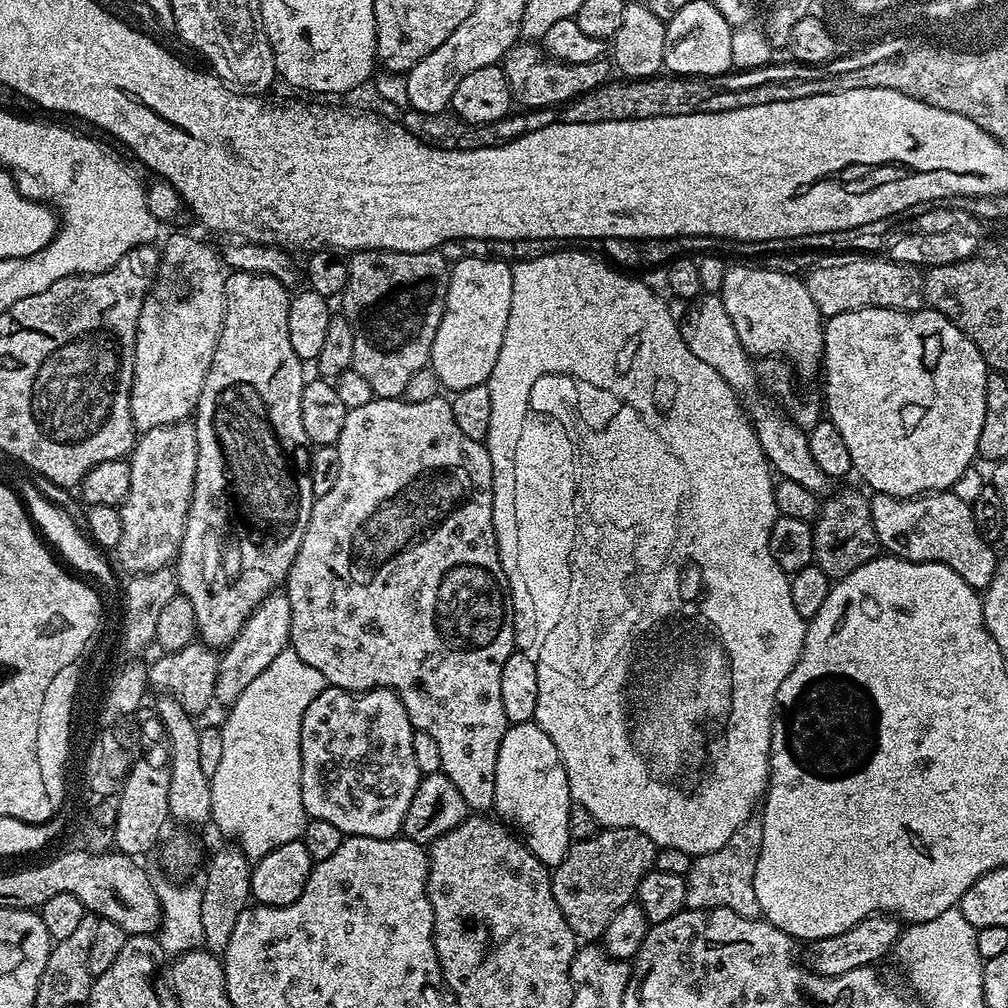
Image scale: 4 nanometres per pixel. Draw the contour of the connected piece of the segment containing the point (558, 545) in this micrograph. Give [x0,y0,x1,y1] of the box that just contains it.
[486,252,806,856]

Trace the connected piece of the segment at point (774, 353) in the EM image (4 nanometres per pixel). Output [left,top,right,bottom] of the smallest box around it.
[718,264,824,377]

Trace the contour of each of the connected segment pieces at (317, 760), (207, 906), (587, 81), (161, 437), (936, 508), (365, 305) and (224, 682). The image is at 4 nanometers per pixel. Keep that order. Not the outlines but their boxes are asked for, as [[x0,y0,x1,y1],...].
[[300,686,422,840],[200,847,252,954],[502,42,610,110],[114,419,198,574],[870,492,998,590],[338,250,450,400],[215,594,290,706]]

